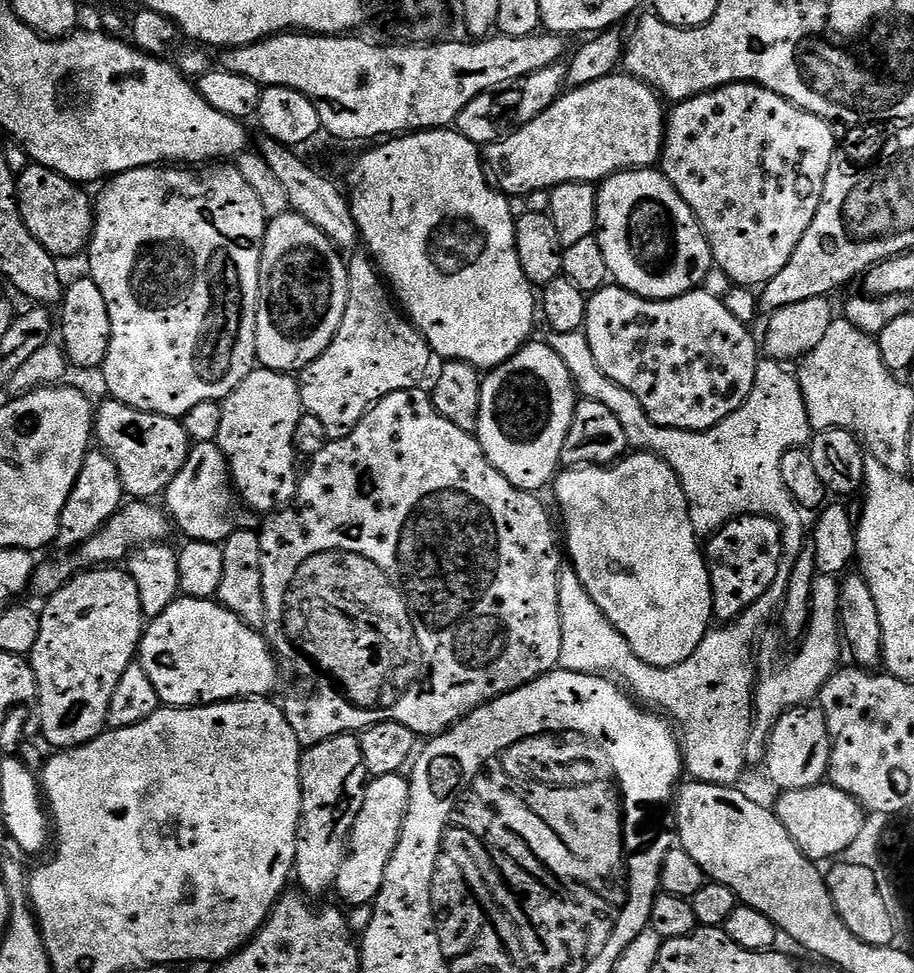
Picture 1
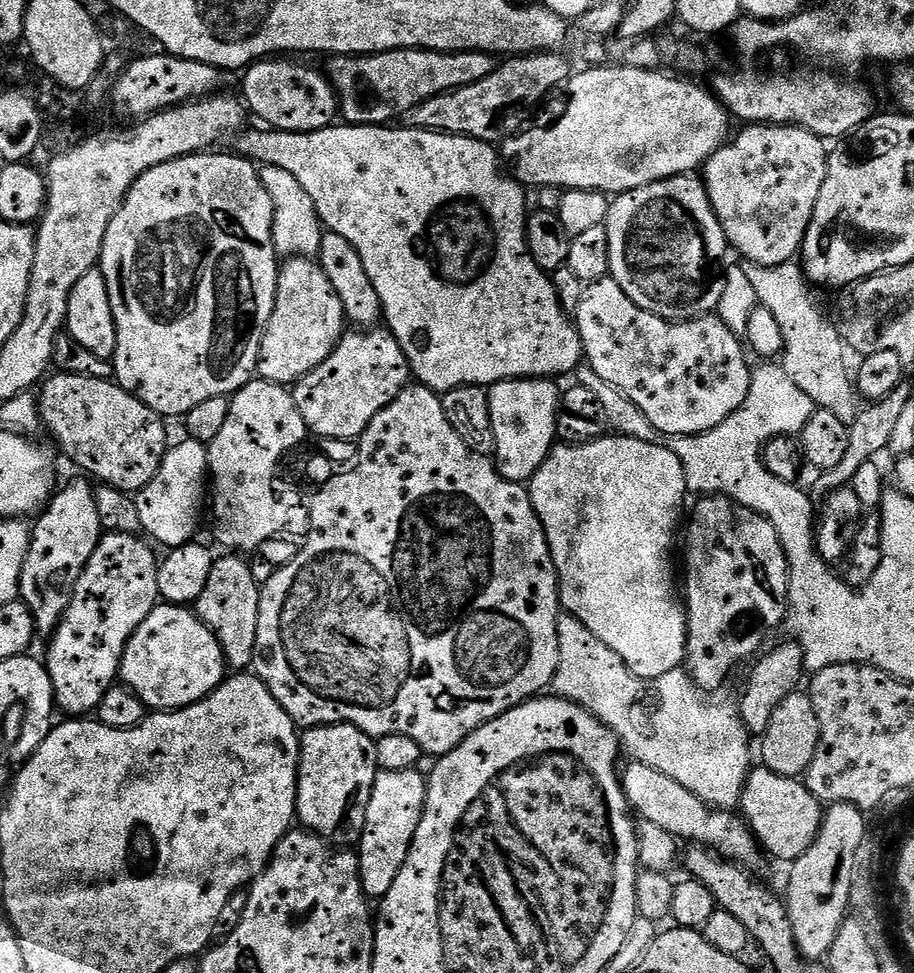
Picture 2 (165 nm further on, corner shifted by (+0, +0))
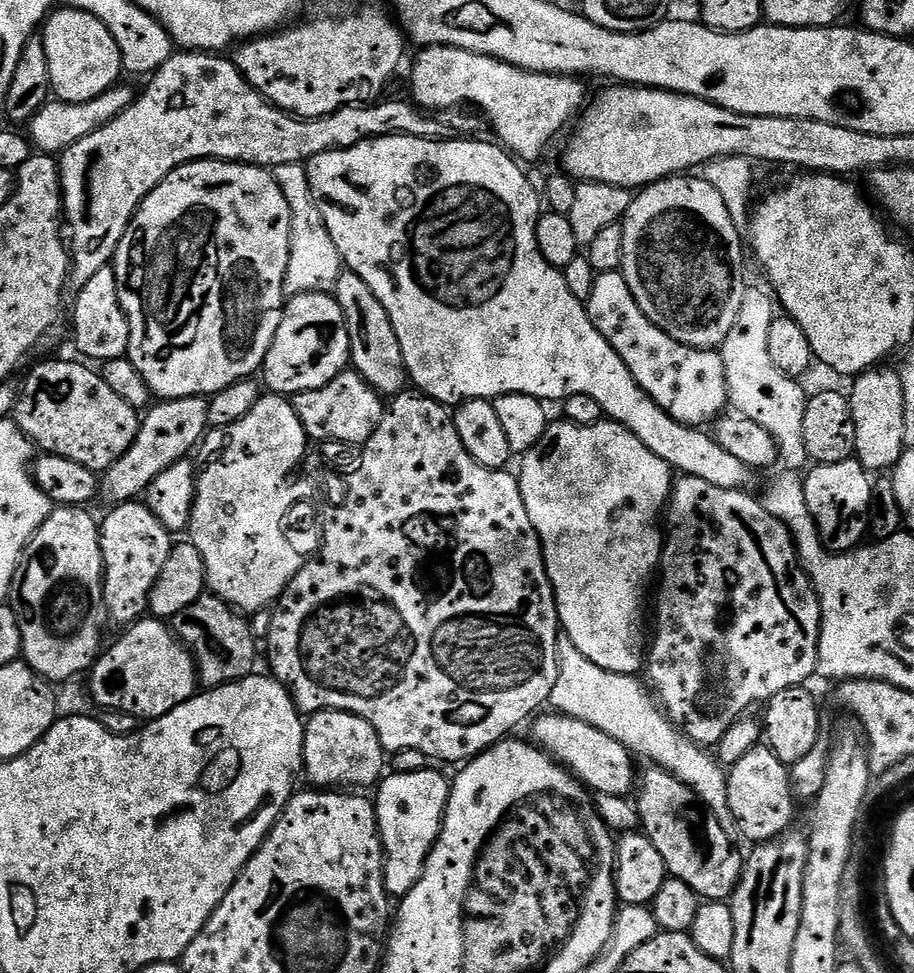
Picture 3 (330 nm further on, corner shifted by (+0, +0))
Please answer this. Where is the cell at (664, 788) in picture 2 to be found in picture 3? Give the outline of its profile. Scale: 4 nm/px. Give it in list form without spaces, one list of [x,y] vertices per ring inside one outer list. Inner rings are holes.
[[[551,714],[535,717],[531,725],[531,739],[543,748],[553,760],[564,765],[585,788],[596,794],[614,794],[615,796],[628,796],[637,787],[638,772],[632,769],[634,757],[627,748],[623,748],[610,734],[602,734],[594,726],[574,719],[573,716]]]

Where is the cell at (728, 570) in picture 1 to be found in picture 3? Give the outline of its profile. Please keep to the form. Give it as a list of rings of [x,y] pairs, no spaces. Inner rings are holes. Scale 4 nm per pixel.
[[[681,475],[675,481],[670,503],[666,508],[666,539],[662,553],[662,575],[660,593],[656,596],[656,637],[651,637],[650,647],[646,652],[647,683],[651,691],[658,697],[667,717],[689,736],[695,744],[715,746],[719,744],[722,734],[730,730],[745,715],[747,708],[755,704],[767,705],[774,694],[782,694],[782,690],[799,688],[807,685],[812,675],[817,675],[820,659],[818,658],[818,638],[820,637],[820,601],[816,588],[796,553],[796,543],[788,527],[776,516],[771,516],[764,509],[759,499],[747,496],[747,491],[735,488],[726,490],[718,486],[710,486],[710,482],[702,482],[702,478]]]

